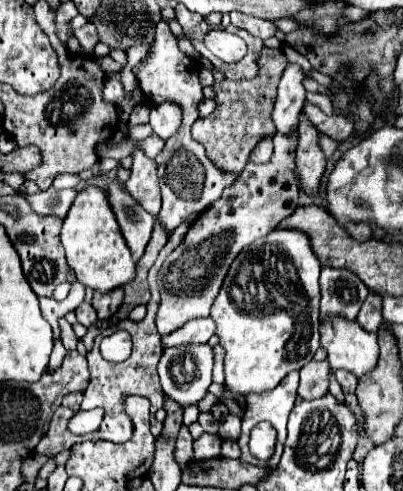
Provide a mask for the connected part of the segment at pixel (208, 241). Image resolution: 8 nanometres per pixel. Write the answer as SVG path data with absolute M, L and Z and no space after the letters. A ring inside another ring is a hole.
M274 136L274 154L266 164L248 162L236 184L226 188L214 204L210 204L198 218L190 224L188 234L182 244L166 258L158 274L158 284L162 290L162 302L156 316L156 326L160 336L166 336L192 318L204 318L210 314L210 306L218 296L222 280L238 256L240 250L250 246L256 238L272 232L286 216L290 216L298 206L298 180L294 176L294 148L298 136Z

